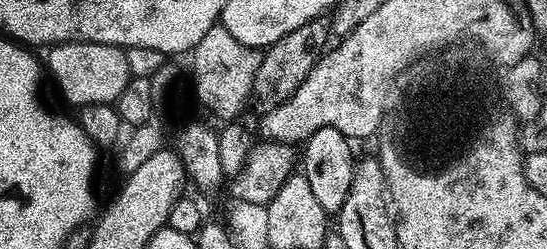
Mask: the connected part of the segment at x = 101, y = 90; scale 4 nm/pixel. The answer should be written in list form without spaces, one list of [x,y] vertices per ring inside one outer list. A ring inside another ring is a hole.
[[[67,42],[66,44],[54,44],[48,49],[49,52],[49,68],[47,64],[47,72],[53,75],[53,80],[57,83],[57,88],[61,91],[61,96],[69,104],[77,104],[78,109],[86,108],[92,104],[113,104],[119,98],[119,94],[123,94],[123,86],[127,86],[127,82],[131,79],[129,67],[127,66],[127,58],[125,57],[125,49],[117,48],[113,44],[100,44],[99,42]]]

